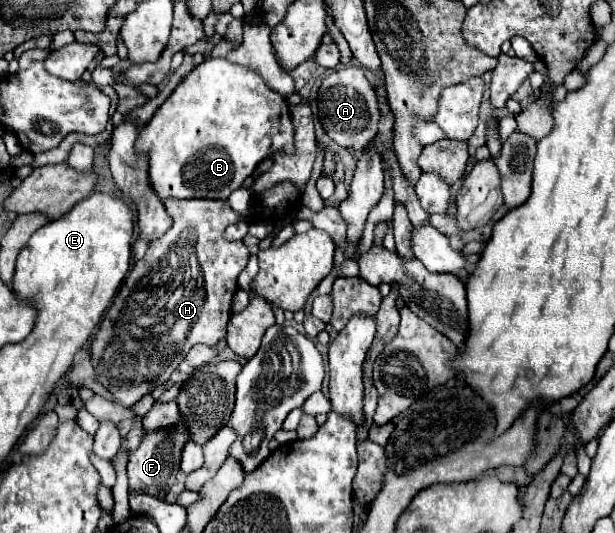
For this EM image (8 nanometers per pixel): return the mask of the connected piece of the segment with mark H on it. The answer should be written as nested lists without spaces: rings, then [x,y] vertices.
[[[164,200],[164,208],[166,212],[172,216],[174,224],[172,228],[164,234],[164,238],[160,238],[158,242],[152,242],[146,250],[146,256],[134,264],[132,268],[132,274],[128,274],[128,278],[124,280],[122,288],[118,290],[110,310],[106,312],[104,320],[100,322],[100,328],[94,336],[94,342],[92,342],[92,364],[94,364],[94,380],[98,384],[102,384],[106,390],[112,392],[112,396],[116,398],[116,402],[120,402],[122,406],[134,406],[144,394],[150,394],[156,386],[160,384],[166,384],[170,374],[178,368],[178,364],[186,358],[188,350],[194,346],[194,344],[206,344],[206,346],[216,346],[222,338],[226,338],[226,324],[230,320],[230,304],[232,304],[232,296],[236,294],[238,290],[238,274],[240,270],[246,268],[246,262],[248,262],[248,250],[244,246],[244,242],[228,242],[224,238],[224,228],[228,224],[234,224],[234,222],[240,222],[242,218],[230,208],[228,200]]]

